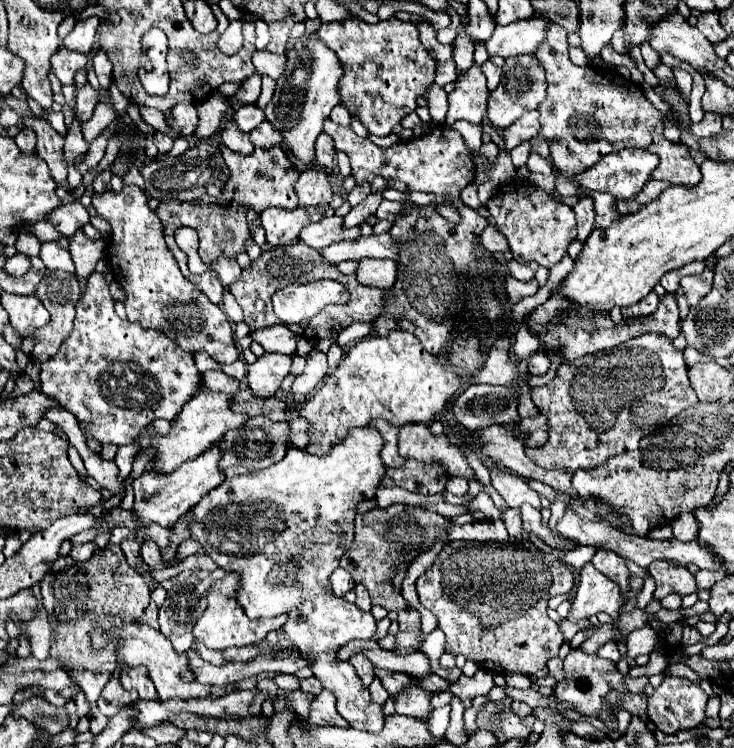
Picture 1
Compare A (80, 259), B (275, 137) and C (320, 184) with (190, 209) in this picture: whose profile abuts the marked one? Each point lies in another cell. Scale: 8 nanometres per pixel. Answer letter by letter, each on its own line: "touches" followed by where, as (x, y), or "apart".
A: apart
B: touches (269, 148)
C: touches (294, 188)

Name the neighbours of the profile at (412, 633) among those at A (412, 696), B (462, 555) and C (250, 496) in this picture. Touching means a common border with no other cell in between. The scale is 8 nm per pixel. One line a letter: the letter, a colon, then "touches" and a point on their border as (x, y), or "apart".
A: apart
B: touches (478, 540)
C: touches (352, 541)

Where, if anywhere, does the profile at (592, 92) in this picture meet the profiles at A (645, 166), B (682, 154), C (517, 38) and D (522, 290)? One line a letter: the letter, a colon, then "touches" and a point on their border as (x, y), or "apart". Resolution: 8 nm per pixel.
A: touches (607, 155)
B: touches (653, 139)
C: touches (543, 39)
D: apart

